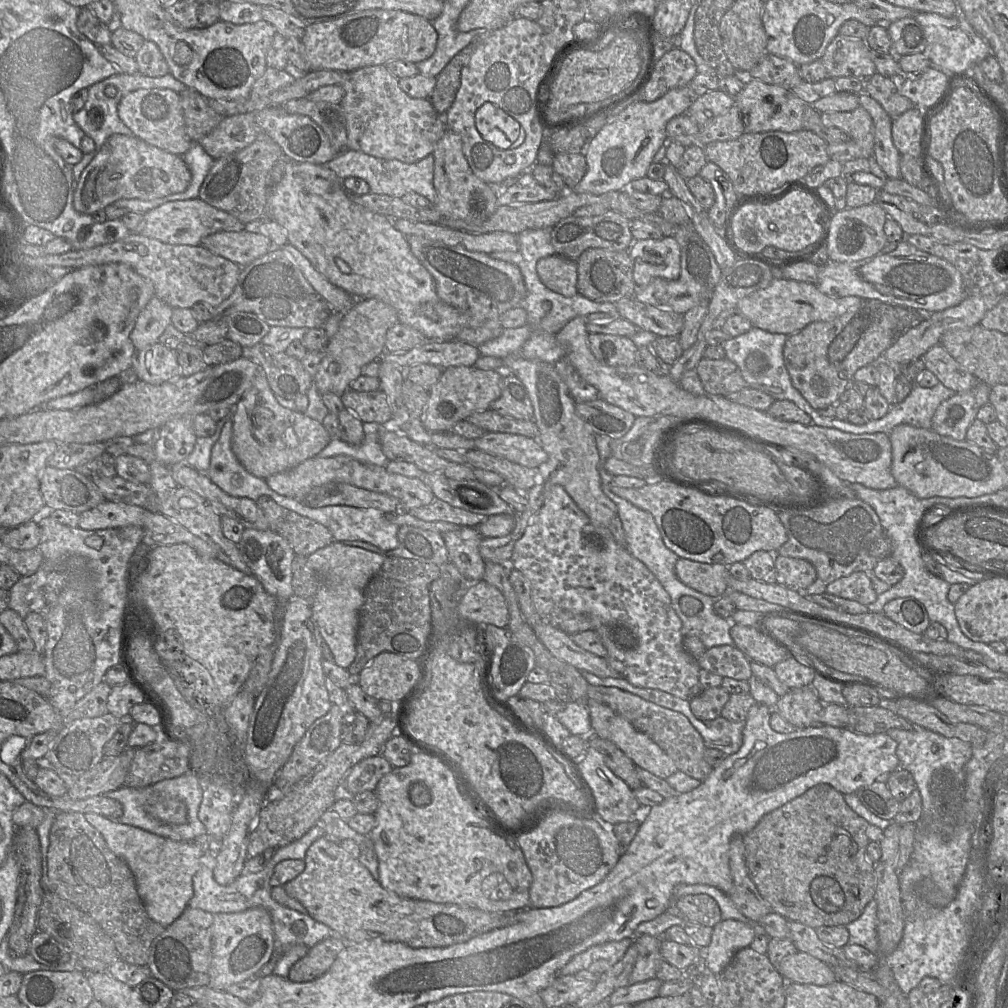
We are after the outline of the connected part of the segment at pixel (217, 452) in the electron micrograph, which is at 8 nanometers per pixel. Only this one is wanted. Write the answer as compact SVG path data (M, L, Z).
M232 420L224 423L218 440L212 447L208 477L219 488L235 497L257 500L260 496L273 496L274 491L265 479L249 473L231 448Z

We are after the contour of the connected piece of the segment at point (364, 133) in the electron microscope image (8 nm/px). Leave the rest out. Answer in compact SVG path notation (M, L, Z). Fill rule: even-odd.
M384 65L366 66L343 73L345 95L340 103L346 120L349 150L370 156L415 163L432 155L447 126L429 99L411 98L399 86L399 79Z

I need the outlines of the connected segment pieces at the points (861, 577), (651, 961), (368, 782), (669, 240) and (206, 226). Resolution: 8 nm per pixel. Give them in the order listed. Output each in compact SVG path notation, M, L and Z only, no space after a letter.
M854 572L847 577L841 577L831 582L827 586L826 592L834 596L859 602L865 606L875 602L878 596L871 580L864 572Z
M637 935L633 942L637 947L637 958L629 977L629 985L657 977L657 970L663 960L661 938L650 935Z
M383 755L366 758L347 773L345 777L346 787L354 795L375 791L380 780L392 769L392 765Z
M663 236L660 239L635 240L628 250L633 261L633 279L638 287L645 287L656 277L670 280L680 275L681 250L673 236Z
M196 198L166 202L144 213L142 228L138 233L171 245L198 246L202 239L220 231L237 232L247 226L231 214L219 210Z

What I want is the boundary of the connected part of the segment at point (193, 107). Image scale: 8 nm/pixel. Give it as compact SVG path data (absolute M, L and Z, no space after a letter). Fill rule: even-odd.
M187 89L179 93L183 109L186 133L193 142L208 135L223 117L216 113L197 92Z

